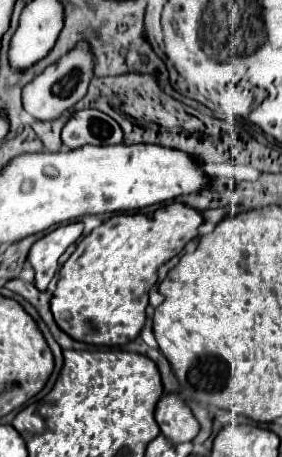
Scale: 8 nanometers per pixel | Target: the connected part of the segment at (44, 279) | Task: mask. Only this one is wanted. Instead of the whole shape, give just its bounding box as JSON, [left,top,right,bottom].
[28,221,84,291]

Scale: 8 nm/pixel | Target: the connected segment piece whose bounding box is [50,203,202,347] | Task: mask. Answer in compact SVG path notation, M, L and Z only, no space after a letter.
M170 203L166 207L156 209L154 213L132 213L132 215L114 215L104 221L100 227L92 229L76 247L76 251L68 257L68 261L60 267L58 285L50 301L50 309L56 325L68 333L72 339L90 343L90 345L126 345L134 337L138 337L148 307L148 291L158 279L158 269L174 255L178 255L188 241L192 241L202 225L202 213L184 205Z

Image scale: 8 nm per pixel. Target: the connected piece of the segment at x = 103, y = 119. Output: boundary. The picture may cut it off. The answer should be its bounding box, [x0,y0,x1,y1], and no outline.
[62,109,122,149]

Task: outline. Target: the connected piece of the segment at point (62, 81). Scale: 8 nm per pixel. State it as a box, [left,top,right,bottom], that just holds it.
[22,45,92,121]

